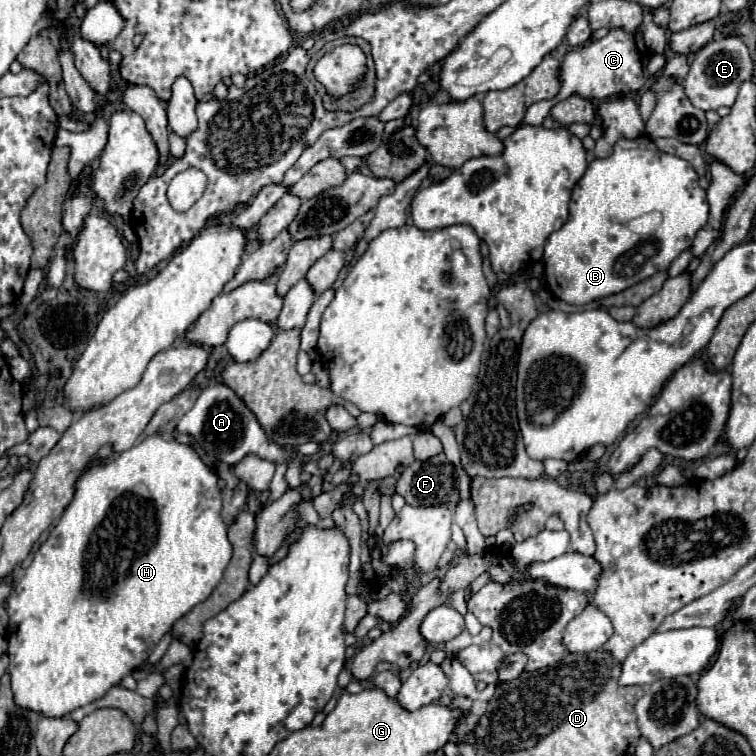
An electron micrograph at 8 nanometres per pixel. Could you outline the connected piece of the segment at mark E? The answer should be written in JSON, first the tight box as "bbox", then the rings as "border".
{"bbox":[685,35,753,109],"border":[[[729,35],[725,39],[719,41],[709,41],[703,49],[699,49],[695,53],[695,59],[689,67],[689,75],[685,77],[685,95],[689,97],[689,101],[703,109],[717,109],[721,105],[731,107],[735,103],[737,97],[737,89],[743,81],[751,79],[753,75],[753,59],[749,55],[749,49],[745,47],[745,43],[737,37],[737,35]]]}

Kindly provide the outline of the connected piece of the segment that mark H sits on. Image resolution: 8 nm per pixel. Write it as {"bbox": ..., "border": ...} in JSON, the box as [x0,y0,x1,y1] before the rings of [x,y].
{"bbox":[7,433,231,717],"border":[[[161,433],[147,435],[135,443],[135,447],[119,453],[115,459],[103,463],[109,453],[103,447],[85,467],[85,471],[75,481],[75,495],[69,507],[65,509],[59,523],[53,527],[49,539],[35,551],[31,565],[25,569],[23,579],[15,585],[7,599],[7,613],[9,613],[9,673],[11,673],[11,689],[15,693],[15,703],[23,705],[25,709],[35,709],[45,717],[63,717],[77,707],[83,707],[99,697],[103,697],[113,685],[117,685],[125,675],[133,669],[141,667],[149,653],[155,649],[159,639],[173,627],[177,619],[189,613],[197,603],[205,601],[211,591],[219,585],[221,575],[231,559],[231,543],[227,539],[227,525],[221,517],[221,489],[217,485],[219,477],[215,469],[207,467],[197,451],[191,445],[183,445],[177,439],[165,437]]]}

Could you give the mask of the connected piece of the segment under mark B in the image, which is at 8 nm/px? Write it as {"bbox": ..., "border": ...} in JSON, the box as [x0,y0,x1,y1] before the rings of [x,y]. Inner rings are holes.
{"bbox":[543,135,709,305],"border":[[[641,135],[641,137],[631,139],[631,141],[627,141],[627,139],[617,141],[617,143],[615,143],[615,151],[611,153],[611,157],[607,157],[607,159],[593,159],[593,161],[589,163],[585,175],[583,175],[583,177],[579,179],[579,183],[573,187],[573,195],[571,195],[571,203],[569,203],[569,219],[567,219],[567,223],[565,223],[559,231],[553,231],[553,233],[549,235],[549,239],[547,239],[547,243],[545,243],[545,255],[543,255],[543,261],[545,261],[547,287],[549,287],[549,291],[551,291],[557,299],[563,299],[565,303],[571,303],[571,305],[585,305],[585,303],[591,303],[591,301],[609,297],[609,295],[613,295],[613,293],[621,293],[621,291],[625,291],[625,289],[637,285],[639,281],[643,281],[643,279],[655,275],[657,271],[667,271],[669,265],[673,263],[673,259],[677,259],[685,249],[691,247],[691,243],[693,243],[697,231],[707,223],[707,213],[709,213],[709,205],[707,205],[707,199],[705,199],[705,191],[697,185],[697,173],[695,173],[695,169],[693,169],[685,159],[675,157],[675,155],[667,155],[667,153],[659,151],[659,149],[655,147],[655,143],[653,143],[647,135]],[[645,243],[655,243],[657,253],[653,255],[653,259],[643,257],[643,253],[641,253],[641,245],[645,245]]]}

